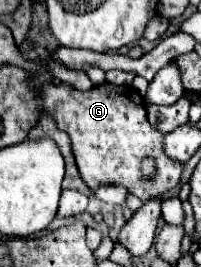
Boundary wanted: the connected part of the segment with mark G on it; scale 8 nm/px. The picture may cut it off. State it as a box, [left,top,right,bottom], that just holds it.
[42,83,184,201]

